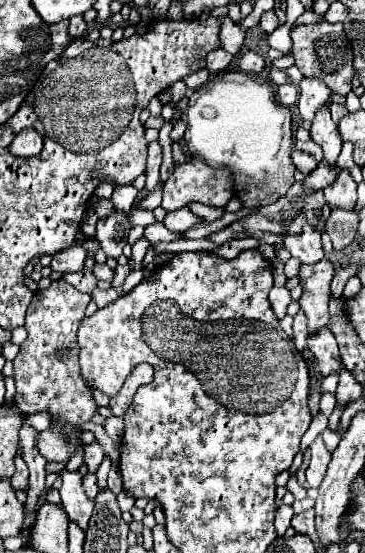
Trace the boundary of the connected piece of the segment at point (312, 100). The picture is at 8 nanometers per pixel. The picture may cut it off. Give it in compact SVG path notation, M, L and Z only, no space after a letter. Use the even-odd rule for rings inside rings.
M303 79L299 83L299 99L297 99L297 109L301 119L313 121L315 111L321 105L329 105L329 95L331 95L331 89L323 81Z

